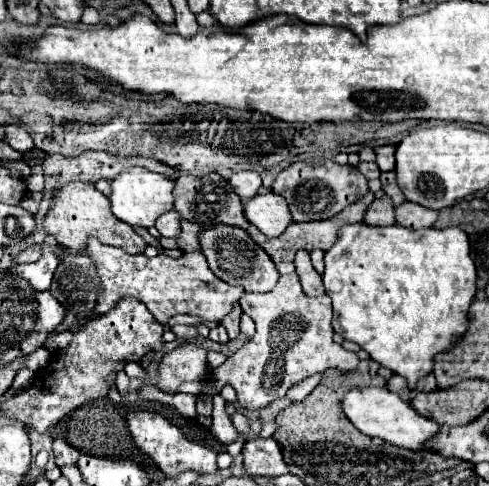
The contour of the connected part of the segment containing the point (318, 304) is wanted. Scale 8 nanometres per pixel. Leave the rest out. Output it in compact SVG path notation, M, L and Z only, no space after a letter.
M296 273L282 275L278 285L270 293L244 293L240 307L256 323L254 337L232 357L228 357L220 367L214 369L214 381L208 385L184 382L177 393L214 396L224 385L234 385L238 393L238 403L244 409L262 409L274 399L282 399L288 389L316 373L326 369L352 371L358 367L358 355L346 351L342 345L334 343L332 335L332 303L328 295L308 297L298 281Z

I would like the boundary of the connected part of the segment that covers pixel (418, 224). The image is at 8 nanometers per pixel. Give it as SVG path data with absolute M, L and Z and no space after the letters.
M404 201L402 205L396 207L396 225L402 225L406 229L432 227L436 219L438 219L438 211L430 211L412 201Z

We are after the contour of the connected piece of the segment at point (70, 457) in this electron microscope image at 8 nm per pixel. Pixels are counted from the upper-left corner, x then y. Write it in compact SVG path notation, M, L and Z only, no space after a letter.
M54 439L54 457L56 457L56 465L58 467L76 465L78 457L80 457L80 451L70 447L64 439Z

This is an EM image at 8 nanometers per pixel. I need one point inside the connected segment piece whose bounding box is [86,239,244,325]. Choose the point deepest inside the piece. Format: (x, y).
(168, 287)

